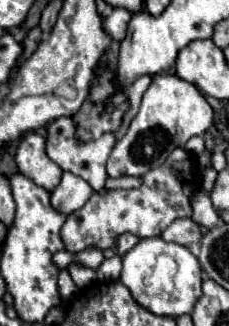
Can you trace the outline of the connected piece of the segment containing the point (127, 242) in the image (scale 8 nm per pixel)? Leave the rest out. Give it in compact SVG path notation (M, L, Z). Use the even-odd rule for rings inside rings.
M123 233L123 235L117 239L117 255L123 257L123 255L125 255L137 241L139 241L139 239L137 239L135 235L131 235L131 233Z

